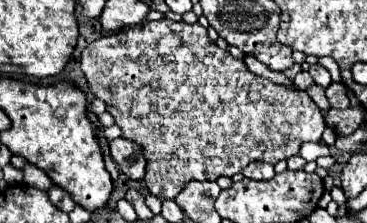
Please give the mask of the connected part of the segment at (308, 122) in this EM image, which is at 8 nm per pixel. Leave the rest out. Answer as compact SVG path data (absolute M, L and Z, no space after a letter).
M159 20L159 22L141 22L133 28L123 28L121 32L117 34L111 34L111 36L105 36L105 38L99 38L99 40L93 40L83 52L81 52L81 70L89 82L89 90L93 92L95 98L103 100L107 104L107 112L115 118L115 124L121 128L121 136L127 138L127 140L133 140L135 144L141 146L143 154L145 154L145 160L147 160L147 174L143 178L143 186L159 196L161 200L173 200L187 182L191 180L217 180L219 176L233 176L233 174L239 174L249 162L255 162L255 160L261 160L261 162L269 162L269 164L275 164L279 160L287 160L289 156L297 154L301 144L303 142L319 142L321 140L321 134L325 130L325 118L321 114L321 110L317 108L317 104L303 92L303 90L291 90L291 88L285 88L285 86L279 86L279 84L273 84L271 80L267 78L261 78L261 76L255 76L251 74L243 60L237 60L233 58L227 50L221 50L215 42L209 40L207 36L207 30L201 26L201 24L185 24L185 22L173 22L173 20Z

